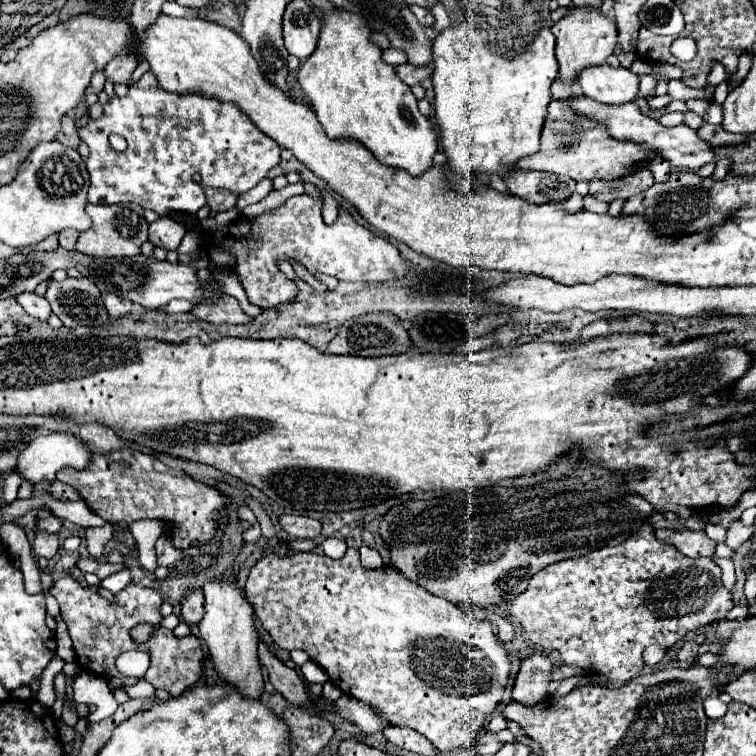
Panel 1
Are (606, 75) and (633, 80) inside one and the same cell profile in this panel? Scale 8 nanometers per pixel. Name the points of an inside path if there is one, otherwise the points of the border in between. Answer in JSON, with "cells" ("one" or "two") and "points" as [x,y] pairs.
{"cells":"one","points":[[619,81]]}

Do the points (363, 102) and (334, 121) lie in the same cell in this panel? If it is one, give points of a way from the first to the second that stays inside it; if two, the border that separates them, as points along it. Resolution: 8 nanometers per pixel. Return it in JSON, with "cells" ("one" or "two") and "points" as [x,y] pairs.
{"cells":"one","points":[[348,113]]}

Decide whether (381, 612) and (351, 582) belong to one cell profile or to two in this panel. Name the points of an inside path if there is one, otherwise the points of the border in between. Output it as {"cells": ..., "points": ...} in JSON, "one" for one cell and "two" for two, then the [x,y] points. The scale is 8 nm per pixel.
{"cells":"one","points":[[378,613]]}

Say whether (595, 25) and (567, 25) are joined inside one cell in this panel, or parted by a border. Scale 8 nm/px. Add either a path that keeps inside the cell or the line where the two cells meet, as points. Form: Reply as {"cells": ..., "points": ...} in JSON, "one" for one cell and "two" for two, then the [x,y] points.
{"cells":"one","points":[[581,27]]}

